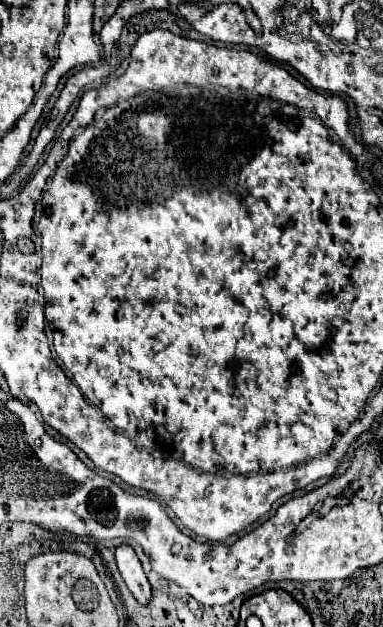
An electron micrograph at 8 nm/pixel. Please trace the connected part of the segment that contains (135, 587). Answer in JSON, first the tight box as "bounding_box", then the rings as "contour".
{"bounding_box":[116,544,150,602],"contour":[[[120,544],[116,548],[116,564],[118,564],[118,570],[120,570],[126,586],[138,598],[138,602],[148,602],[150,584],[148,584],[148,578],[142,570],[142,564],[140,564],[134,548],[128,544]]]}

